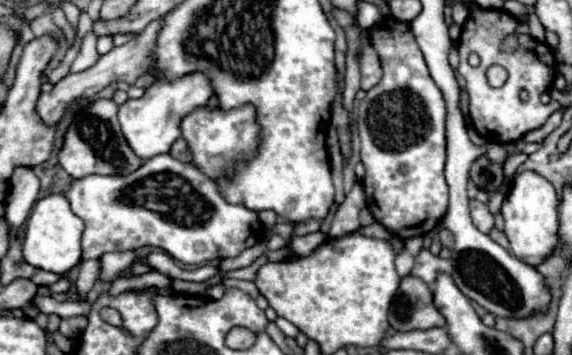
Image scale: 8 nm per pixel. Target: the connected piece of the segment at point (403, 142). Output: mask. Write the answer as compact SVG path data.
M384 16L380 24L370 30L370 44L378 52L382 64L382 80L370 88L360 102L356 128L362 140L360 156L366 168L362 180L366 192L366 206L374 218L384 224L398 238L424 236L438 226L448 208L448 184L444 180L444 160L446 160L446 136L444 136L444 98L428 74L422 50L414 42L414 34L408 22L396 20L394 16Z

